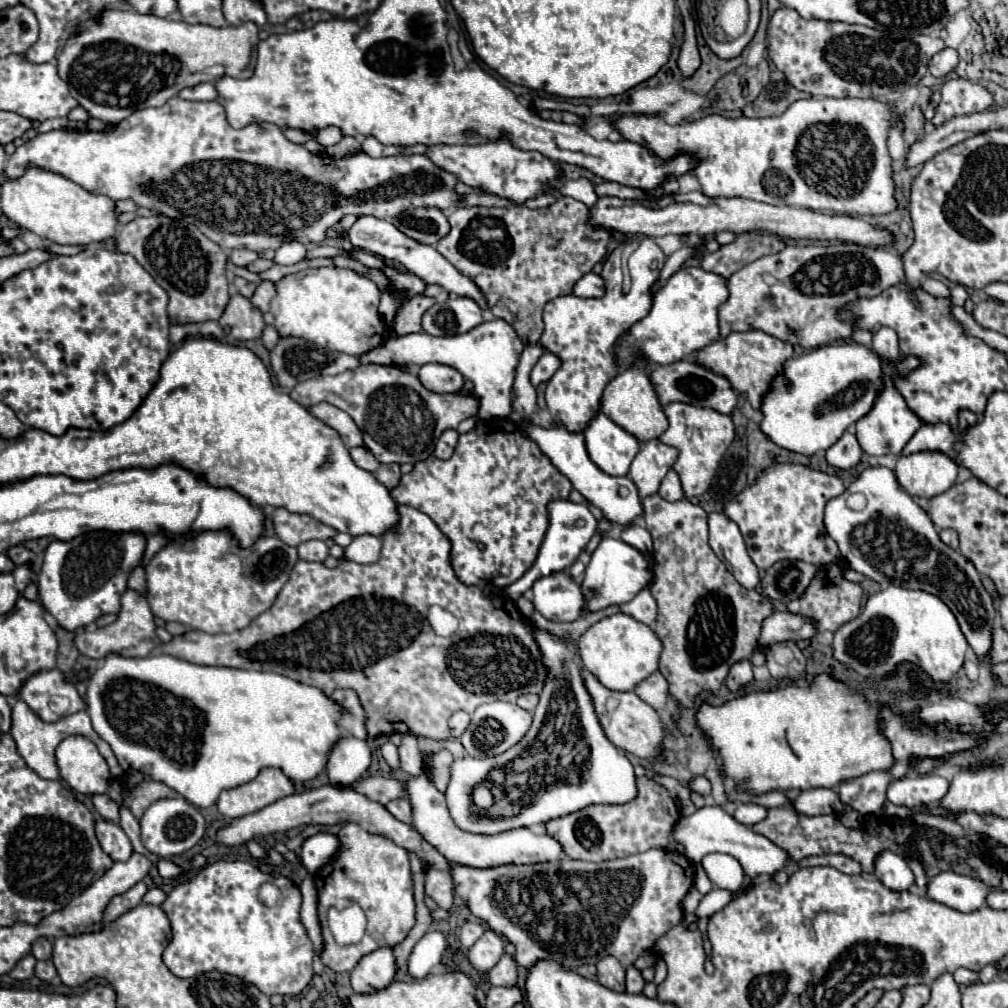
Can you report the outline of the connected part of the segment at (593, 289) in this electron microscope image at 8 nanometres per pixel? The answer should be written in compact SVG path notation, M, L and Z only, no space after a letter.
M588 273L574 285L574 295L578 295L578 297L602 297L604 289L606 289L606 283L602 281L602 277L596 273Z

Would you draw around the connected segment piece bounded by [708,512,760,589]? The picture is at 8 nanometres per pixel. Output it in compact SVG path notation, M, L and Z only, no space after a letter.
M714 512L708 515L708 530L708 543L716 557L724 561L728 571L742 587L756 589L756 585L760 583L760 573L746 553L746 543L738 525L723 513Z

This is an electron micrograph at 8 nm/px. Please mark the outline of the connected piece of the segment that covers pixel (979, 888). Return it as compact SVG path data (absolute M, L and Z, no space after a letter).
M942 871L928 881L930 899L962 913L972 913L980 909L986 903L986 893L986 883L966 875L956 875L954 871Z

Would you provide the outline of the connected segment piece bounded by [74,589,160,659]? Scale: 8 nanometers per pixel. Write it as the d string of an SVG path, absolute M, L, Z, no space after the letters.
M126 589L126 593L122 595L122 609L118 613L118 619L112 625L106 625L106 627L94 629L94 631L78 633L74 643L82 655L92 657L92 659L104 659L112 651L122 655L122 657L146 657L154 649L160 647L160 639L156 635L154 615L148 607L148 601L142 593L138 593L134 589Z

